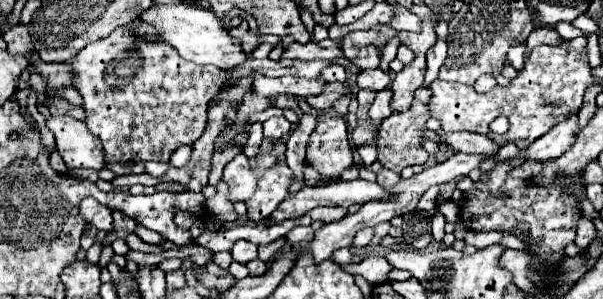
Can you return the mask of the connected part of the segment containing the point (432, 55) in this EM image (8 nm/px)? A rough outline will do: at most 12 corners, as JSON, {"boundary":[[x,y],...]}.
{"boundary":[[436,39],[428,49],[428,87],[438,79],[438,71],[446,59],[446,41]]}

